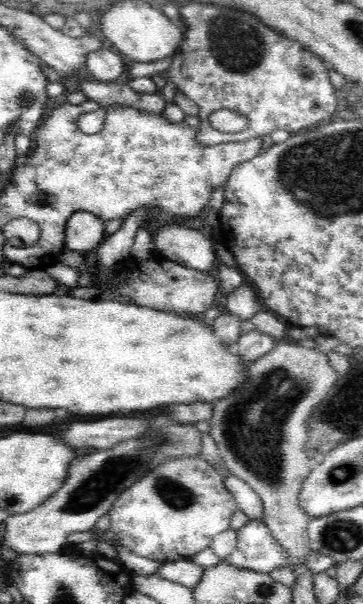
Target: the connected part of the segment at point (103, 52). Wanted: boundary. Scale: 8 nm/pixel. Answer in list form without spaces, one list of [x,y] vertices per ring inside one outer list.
[[[109,46],[87,53],[86,61],[87,73],[96,81],[111,84],[128,77],[128,67],[122,62],[120,53]]]

